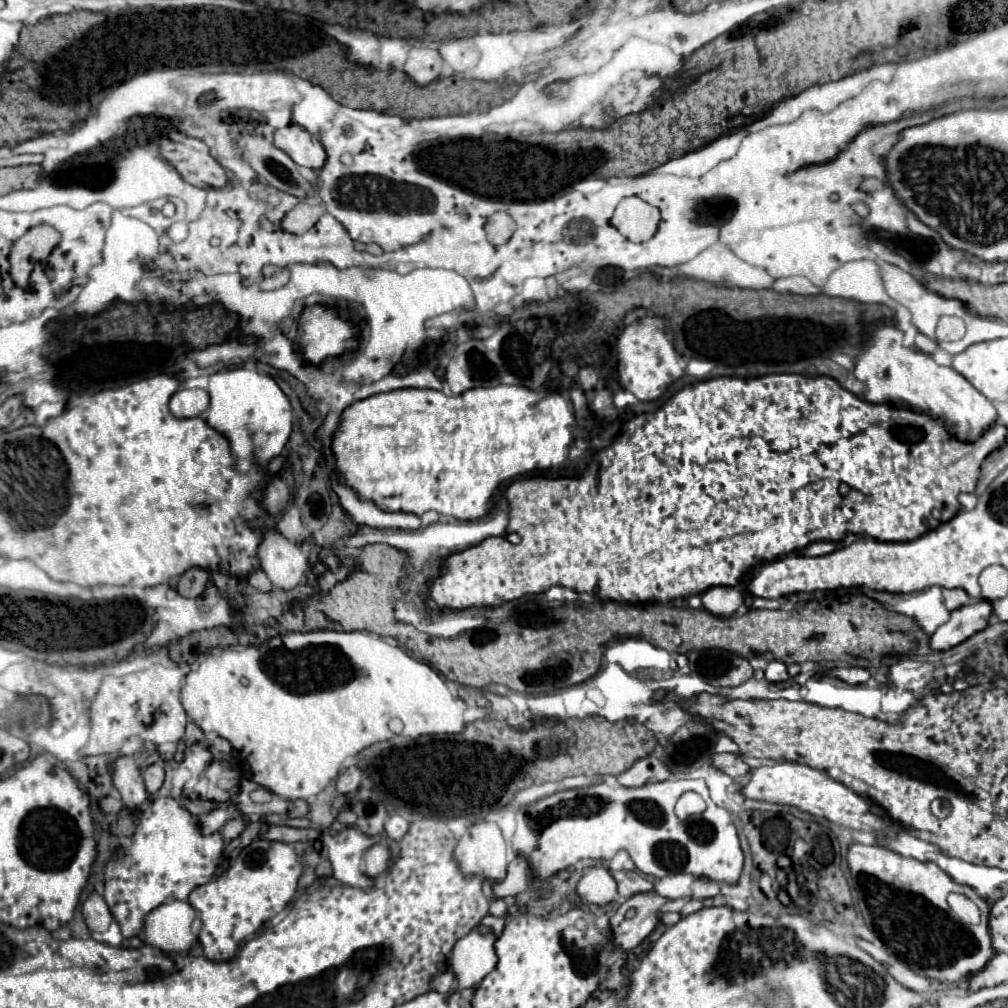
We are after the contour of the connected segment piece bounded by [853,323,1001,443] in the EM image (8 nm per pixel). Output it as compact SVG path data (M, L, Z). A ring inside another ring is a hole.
M881 323L871 333L871 345L861 349L855 365L855 377L867 383L865 399L871 403L887 403L895 407L907 407L919 413L925 413L933 419L941 419L947 431L957 441L977 441L985 429L1001 423L995 407L971 385L963 375L951 367L941 367L933 361L931 355L925 355L917 349L903 347L903 333L899 327Z

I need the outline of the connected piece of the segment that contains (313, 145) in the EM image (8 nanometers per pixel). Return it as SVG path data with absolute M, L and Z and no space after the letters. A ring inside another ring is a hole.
M297 123L275 131L275 147L285 151L297 165L309 169L321 169L327 159L321 143Z

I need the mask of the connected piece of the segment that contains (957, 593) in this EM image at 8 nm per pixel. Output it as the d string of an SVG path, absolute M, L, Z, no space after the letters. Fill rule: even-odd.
M943 589L943 599L949 611L959 609L963 605L969 605L973 599L963 591L963 589Z

